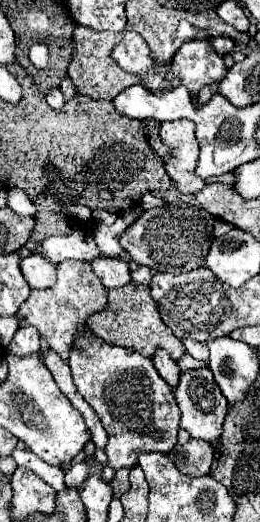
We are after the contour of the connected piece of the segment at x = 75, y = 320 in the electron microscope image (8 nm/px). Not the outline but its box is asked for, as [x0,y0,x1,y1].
[17,260,107,360]

